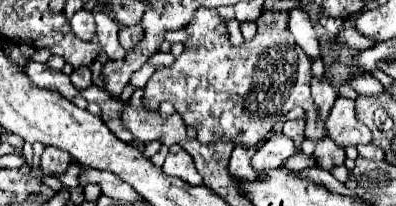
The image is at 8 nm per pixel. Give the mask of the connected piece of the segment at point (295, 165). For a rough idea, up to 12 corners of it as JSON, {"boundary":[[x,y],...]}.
{"boundary":[[295,154],[285,162],[286,168],[303,170],[313,164],[313,156]]}

